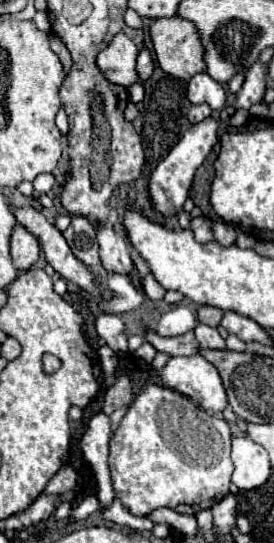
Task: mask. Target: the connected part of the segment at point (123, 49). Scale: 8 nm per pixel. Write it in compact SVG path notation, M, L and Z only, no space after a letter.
M116 33L108 47L98 53L96 65L110 83L130 87L140 81L136 73L136 57L138 47L124 33Z

